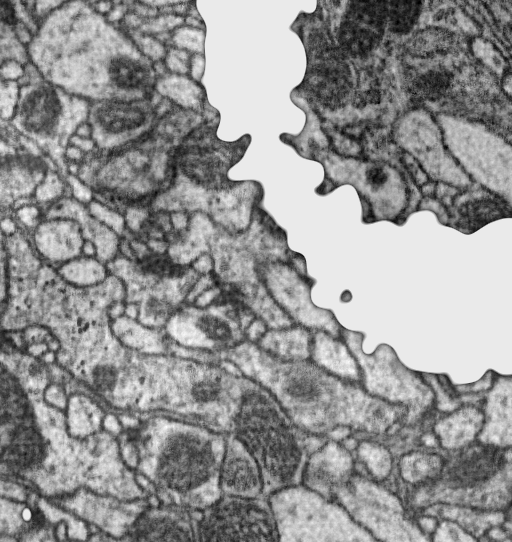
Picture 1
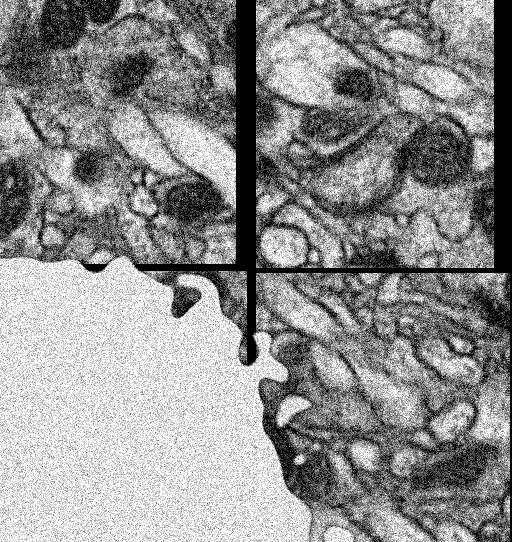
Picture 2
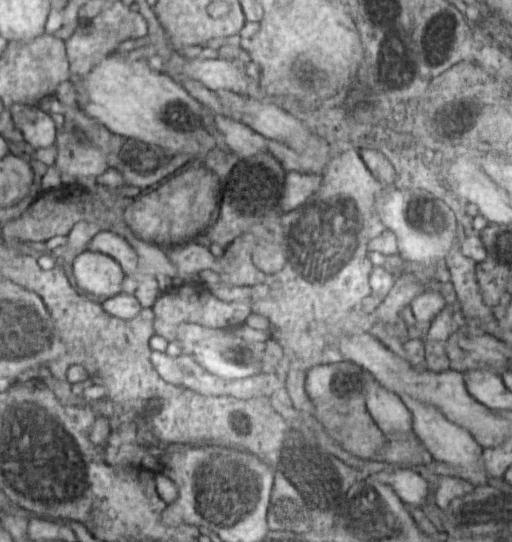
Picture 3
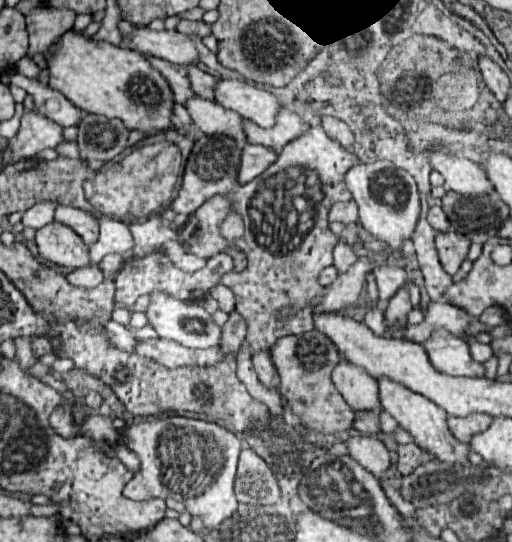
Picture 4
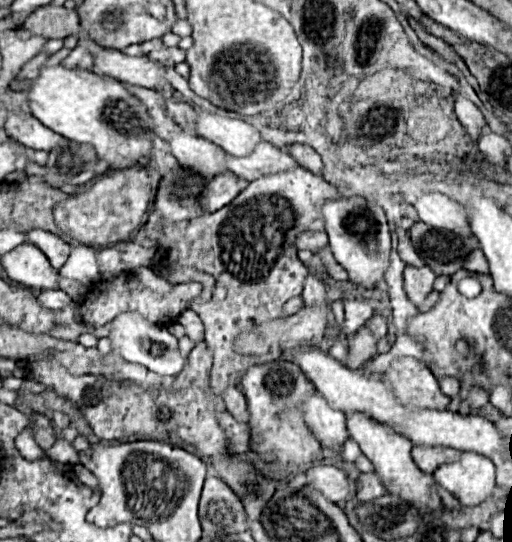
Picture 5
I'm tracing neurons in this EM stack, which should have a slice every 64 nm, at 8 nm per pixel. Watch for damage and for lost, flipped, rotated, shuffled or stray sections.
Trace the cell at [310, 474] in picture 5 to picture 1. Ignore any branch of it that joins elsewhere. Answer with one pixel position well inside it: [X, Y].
[378, 459]

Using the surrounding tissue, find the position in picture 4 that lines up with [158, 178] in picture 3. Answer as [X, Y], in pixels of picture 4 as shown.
[120, 151]

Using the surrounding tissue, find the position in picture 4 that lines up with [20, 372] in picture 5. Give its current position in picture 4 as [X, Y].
[53, 350]

